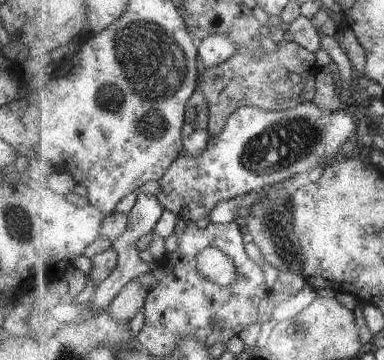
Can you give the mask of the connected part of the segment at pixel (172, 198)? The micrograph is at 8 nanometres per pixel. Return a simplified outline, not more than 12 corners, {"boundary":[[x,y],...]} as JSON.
{"boundary":[[238,108],[156,197],[212,223],[222,200],[356,152],[348,108]]}

